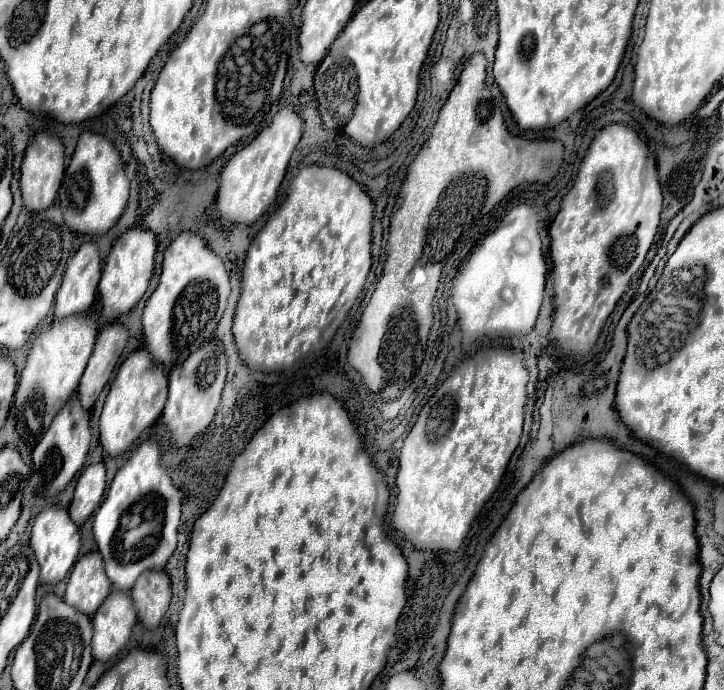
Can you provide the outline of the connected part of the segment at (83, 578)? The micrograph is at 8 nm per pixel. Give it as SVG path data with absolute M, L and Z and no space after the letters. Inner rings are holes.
M91 551L83 555L77 565L73 565L65 591L65 601L77 611L93 615L99 609L101 601L105 601L109 591L111 581L105 577L101 553Z

